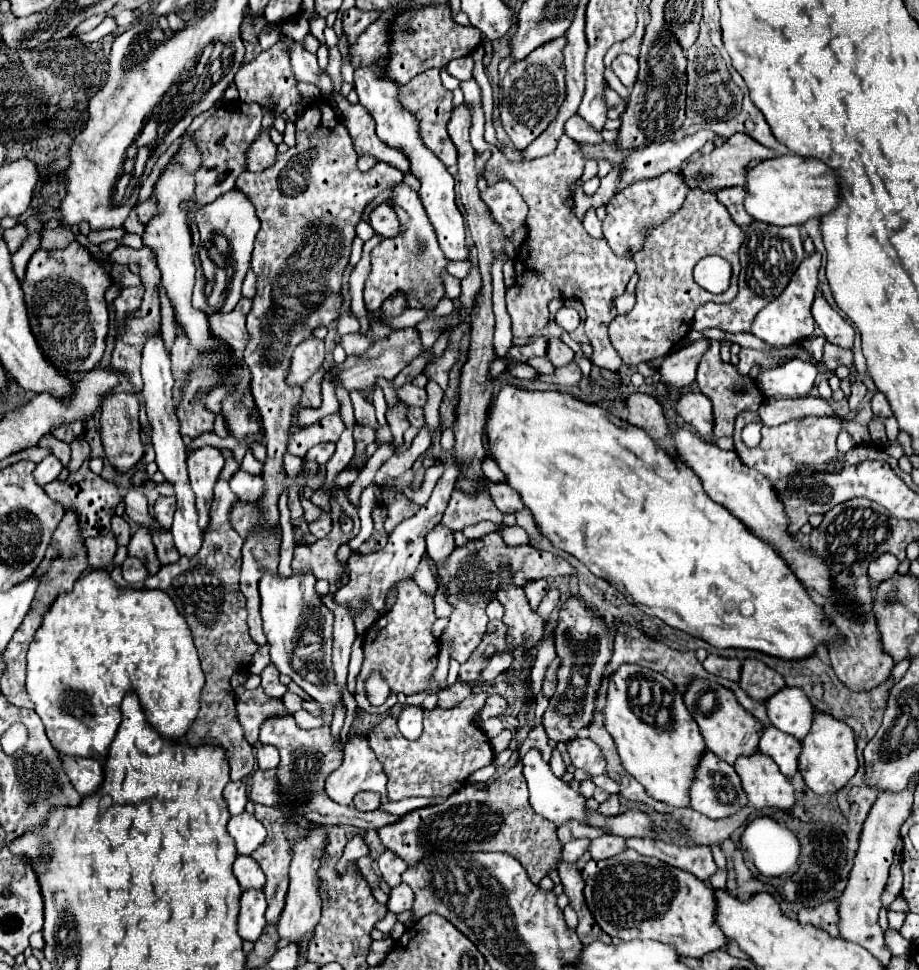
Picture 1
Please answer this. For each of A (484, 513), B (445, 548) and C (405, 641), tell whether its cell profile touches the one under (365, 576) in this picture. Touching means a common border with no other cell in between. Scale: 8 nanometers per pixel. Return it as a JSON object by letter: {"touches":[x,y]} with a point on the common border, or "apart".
{"A":{"touches":[446,505]},"B":{"touches":[427,535]},"C":{"touches":[403,579]}}

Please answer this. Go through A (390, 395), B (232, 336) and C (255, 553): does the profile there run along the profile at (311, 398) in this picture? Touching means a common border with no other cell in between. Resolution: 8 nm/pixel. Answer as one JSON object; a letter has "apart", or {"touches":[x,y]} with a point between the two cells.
{"A":"apart","B":"apart","C":{"touches":[300,398]}}

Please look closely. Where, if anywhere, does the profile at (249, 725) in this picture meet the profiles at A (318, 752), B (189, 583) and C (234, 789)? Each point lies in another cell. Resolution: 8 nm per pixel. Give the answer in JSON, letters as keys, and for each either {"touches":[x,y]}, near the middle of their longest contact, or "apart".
{"A":{"touches":[274,717]},"B":{"touches":[240,723]},"C":"apart"}

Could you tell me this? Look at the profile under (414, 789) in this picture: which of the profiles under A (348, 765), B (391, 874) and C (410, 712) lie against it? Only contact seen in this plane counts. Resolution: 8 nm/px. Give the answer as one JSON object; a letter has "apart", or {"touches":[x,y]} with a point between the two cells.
{"A":{"touches":[381,766]},"B":"apart","C":{"touches":[404,735]}}

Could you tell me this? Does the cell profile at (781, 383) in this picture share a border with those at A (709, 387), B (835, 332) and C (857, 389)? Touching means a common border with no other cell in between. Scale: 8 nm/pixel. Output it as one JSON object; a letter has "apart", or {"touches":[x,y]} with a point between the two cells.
{"A":{"touches":[758,388]},"B":"apart","C":"apart"}

